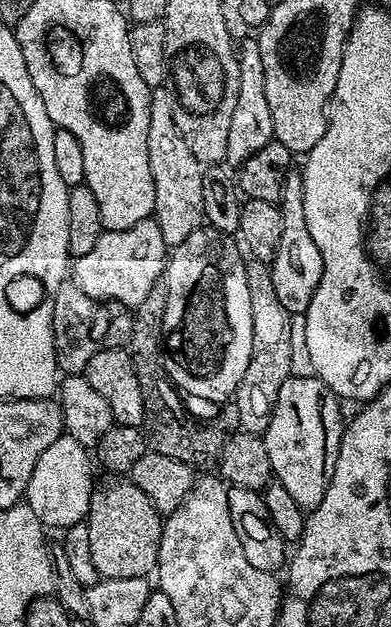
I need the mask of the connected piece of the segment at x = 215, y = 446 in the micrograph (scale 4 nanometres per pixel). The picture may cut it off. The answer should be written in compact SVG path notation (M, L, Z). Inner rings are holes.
M160 281L153 285L153 289L149 289L149 297L145 297L145 301L141 301L141 305L133 309L133 337L129 344L129 354L133 361L133 369L137 369L141 397L145 400L145 417L141 430L147 436L147 445L150 450L161 453L165 457L173 457L173 461L186 463L192 469L207 467L210 463L212 466L218 464L219 454L227 438L240 430L237 405L231 401L220 406L216 410L219 412L208 423L194 419L183 408L184 396L167 378L161 358L166 300L167 290Z

